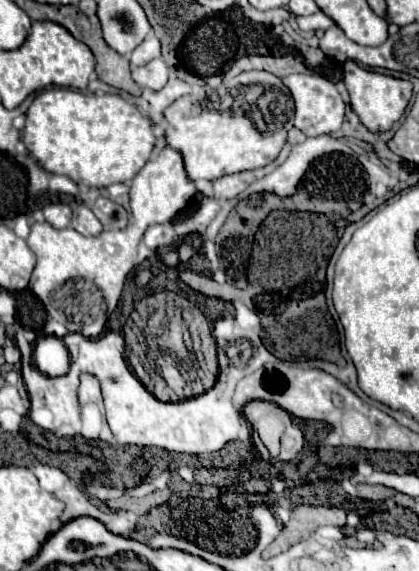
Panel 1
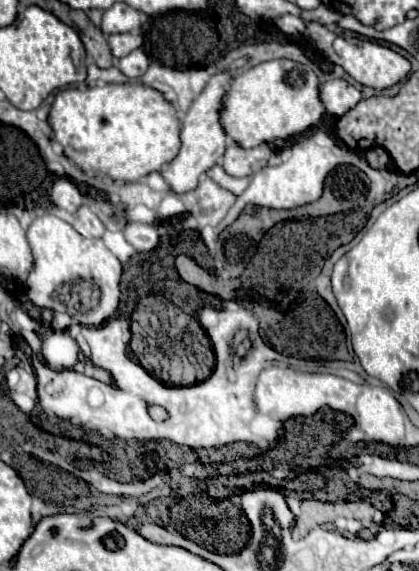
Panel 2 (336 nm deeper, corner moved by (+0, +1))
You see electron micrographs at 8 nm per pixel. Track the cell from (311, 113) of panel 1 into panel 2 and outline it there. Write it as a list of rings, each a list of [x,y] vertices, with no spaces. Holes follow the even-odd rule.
[[[319,67],[317,70],[319,75],[313,69],[320,82],[320,101],[328,115],[342,117],[362,99],[362,93],[344,79],[333,76],[331,72],[324,72]]]

